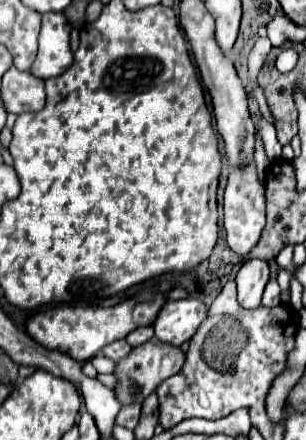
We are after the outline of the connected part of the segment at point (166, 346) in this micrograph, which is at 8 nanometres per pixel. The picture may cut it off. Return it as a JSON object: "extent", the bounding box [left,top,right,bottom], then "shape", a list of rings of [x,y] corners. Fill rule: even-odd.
{"extent":[115,339,185,405],"shape":[[[149,339],[147,343],[135,347],[129,357],[117,361],[115,375],[119,379],[119,385],[117,385],[115,393],[117,393],[119,401],[123,405],[127,405],[127,403],[147,399],[167,377],[179,373],[183,363],[185,363],[185,353],[181,351],[181,347],[175,347],[171,343],[163,343],[159,339]]]}

